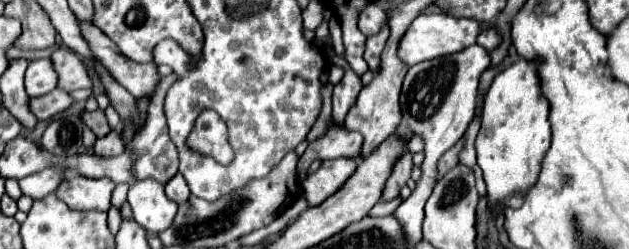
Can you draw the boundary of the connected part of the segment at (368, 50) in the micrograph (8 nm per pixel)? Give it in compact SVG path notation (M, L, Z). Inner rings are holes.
M385 21L381 25L381 31L373 37L367 37L367 43L365 43L365 61L369 63L369 69L371 71L377 71L379 69L379 55L387 43L387 37L389 37L389 23Z

